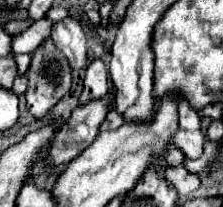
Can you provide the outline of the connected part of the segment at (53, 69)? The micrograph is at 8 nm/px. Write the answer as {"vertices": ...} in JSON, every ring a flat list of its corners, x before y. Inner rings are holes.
{"vertices":[[47,41,33,53,27,79,27,109,35,119,43,119,71,89,69,61]]}

